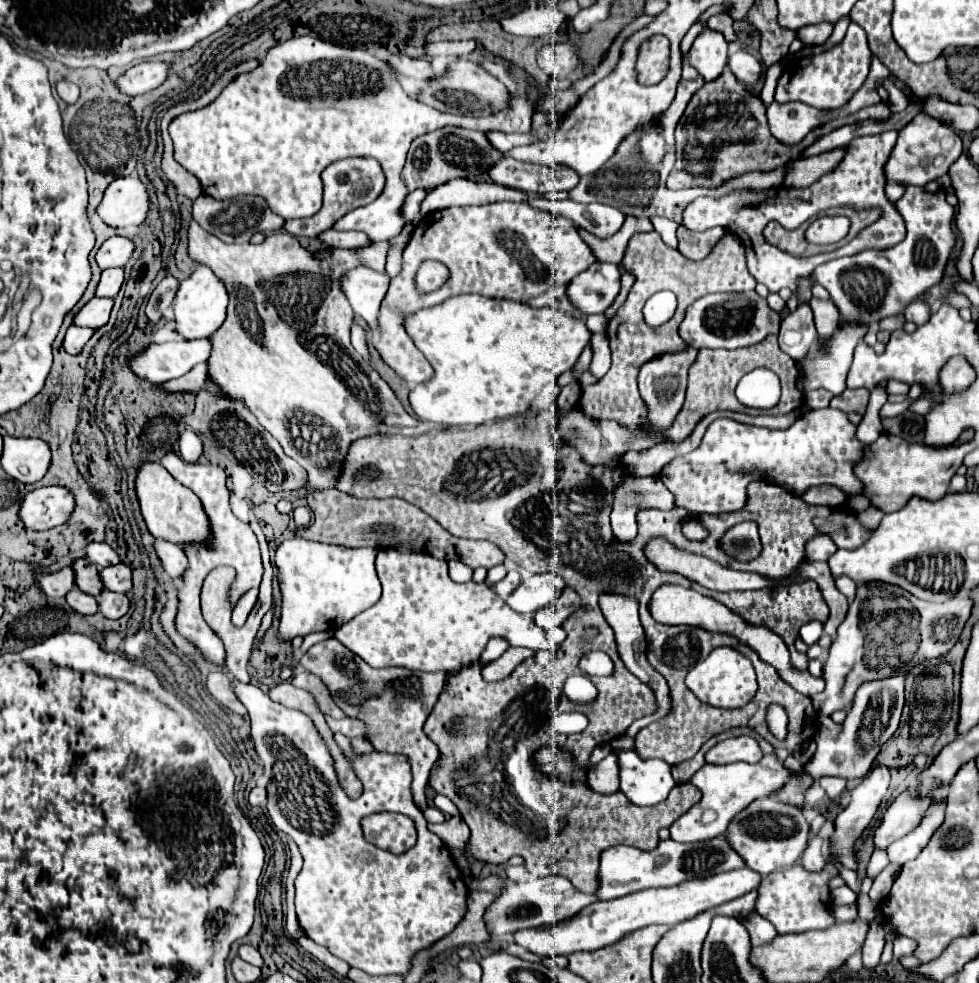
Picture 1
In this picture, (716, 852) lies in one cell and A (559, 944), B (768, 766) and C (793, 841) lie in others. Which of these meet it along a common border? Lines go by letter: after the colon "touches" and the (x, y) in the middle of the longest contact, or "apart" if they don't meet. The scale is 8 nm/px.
A: touches (670, 886)
B: touches (695, 841)
C: touches (734, 850)

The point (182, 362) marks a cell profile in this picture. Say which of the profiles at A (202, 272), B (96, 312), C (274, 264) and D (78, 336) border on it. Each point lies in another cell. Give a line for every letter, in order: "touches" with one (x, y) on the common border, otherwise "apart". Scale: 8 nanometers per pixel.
A: touches (194, 339)
B: apart
C: touches (210, 348)
D: apart

